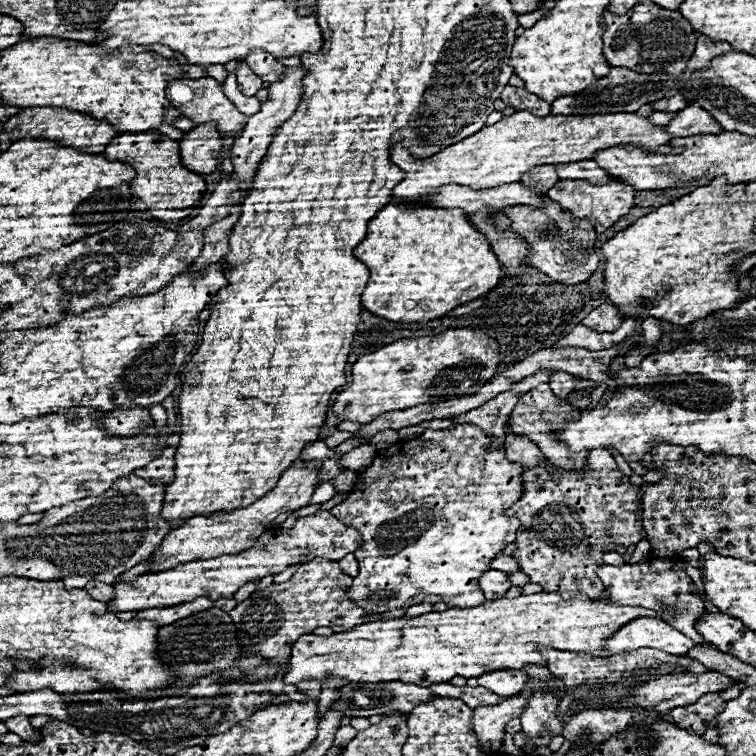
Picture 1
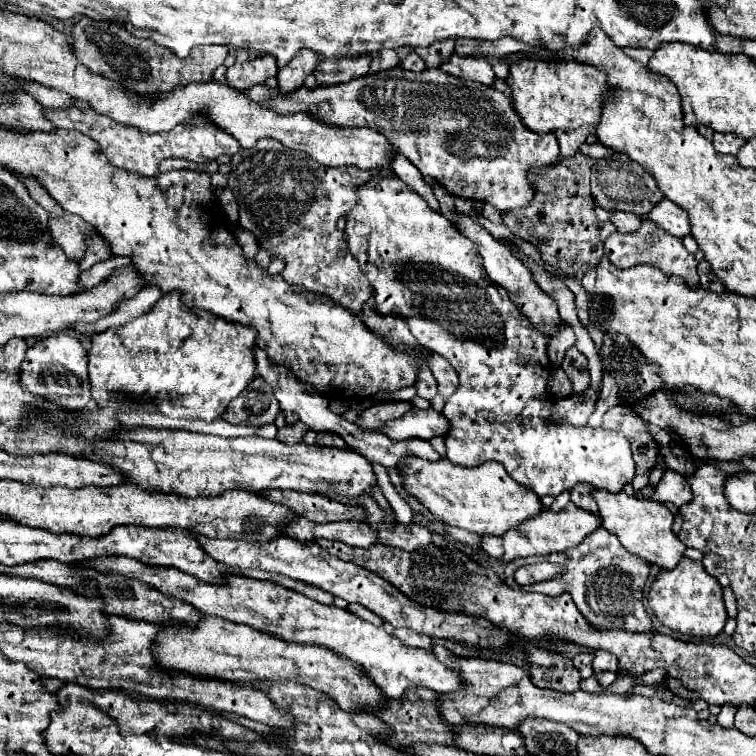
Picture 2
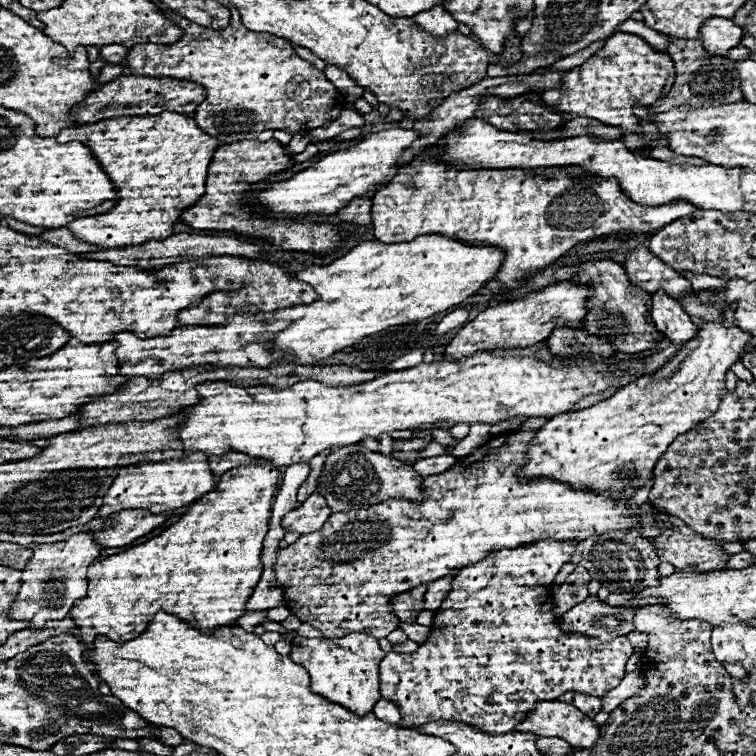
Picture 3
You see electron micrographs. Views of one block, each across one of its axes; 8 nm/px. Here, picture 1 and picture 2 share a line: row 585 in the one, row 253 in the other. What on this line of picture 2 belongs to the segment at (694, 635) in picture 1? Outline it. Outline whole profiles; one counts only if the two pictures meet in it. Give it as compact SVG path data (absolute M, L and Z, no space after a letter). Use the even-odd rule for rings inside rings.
M642 222L642 228L638 228L632 234L612 234L612 236L614 238L604 246L604 256L608 256L608 260L616 268L632 268L632 266L638 266L638 264L650 264L650 266L658 268L660 272L664 272L666 276L682 278L688 284L688 288L694 288L694 290L700 288L696 260L684 248L680 238L670 236L670 240L668 240L666 238L668 232L660 232L660 228L656 228L656 224L644 224L644 222Z

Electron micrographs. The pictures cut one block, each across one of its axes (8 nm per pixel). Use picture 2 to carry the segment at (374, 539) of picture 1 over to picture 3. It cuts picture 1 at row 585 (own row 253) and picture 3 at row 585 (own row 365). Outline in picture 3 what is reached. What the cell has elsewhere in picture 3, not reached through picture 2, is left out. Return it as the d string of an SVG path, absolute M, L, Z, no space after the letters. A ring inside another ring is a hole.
M544 538L528 546L518 546L518 548L504 548L504 550L494 550L490 552L484 560L476 564L468 564L458 570L458 574L452 580L452 590L440 604L438 612L434 612L434 624L432 624L432 636L428 642L424 642L416 652L412 654L398 654L398 652L388 652L384 656L384 662L380 662L380 690L386 700L396 702L396 706L402 712L402 726L422 726L426 722L436 722L436 720L452 720L452 722L468 722L470 726L476 726L488 734L510 734L516 730L516 726L524 720L524 716L536 706L536 702L544 700L556 700L564 692L578 692L578 694L592 694L592 696L604 696L608 690L618 686L618 682L626 676L624 666L628 658L634 654L632 644L628 638L616 638L612 642L600 642L596 638L584 638L582 634L566 634L560 630L558 620L550 612L550 586L560 572L560 568L570 562L570 558L576 552L576 542L558 542L554 538Z

